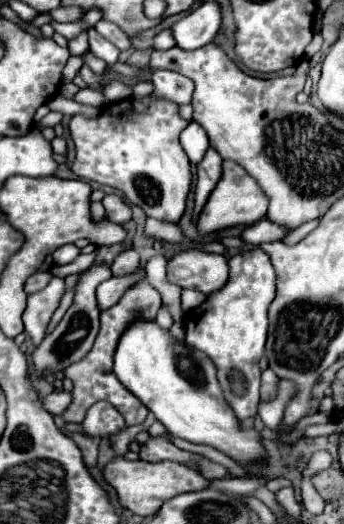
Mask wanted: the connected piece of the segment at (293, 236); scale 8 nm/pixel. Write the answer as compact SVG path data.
M320 218L318 220L312 220L312 222L307 222L304 226L300 226L299 228L293 230L284 238L283 242L286 244L296 244L303 240L316 226L318 226L318 222L320 222Z

